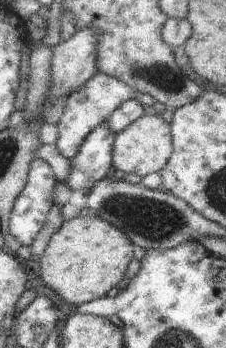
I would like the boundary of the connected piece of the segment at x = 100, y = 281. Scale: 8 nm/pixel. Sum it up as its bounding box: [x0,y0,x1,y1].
[39,214,136,307]

